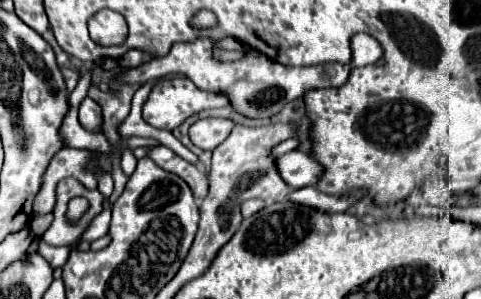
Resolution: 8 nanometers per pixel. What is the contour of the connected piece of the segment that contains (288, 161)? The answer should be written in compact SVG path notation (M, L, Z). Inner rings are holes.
M299 149L281 155L277 159L277 171L283 177L283 181L293 189L315 185L321 177L321 165Z

